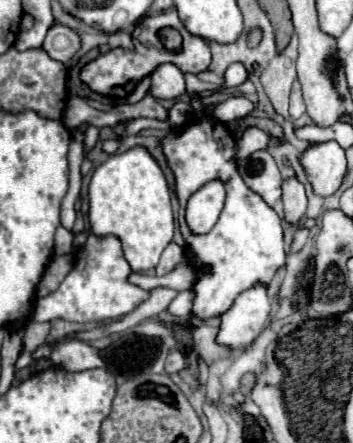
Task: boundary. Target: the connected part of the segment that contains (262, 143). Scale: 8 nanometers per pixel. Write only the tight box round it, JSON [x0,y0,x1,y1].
[238,127,286,159]

